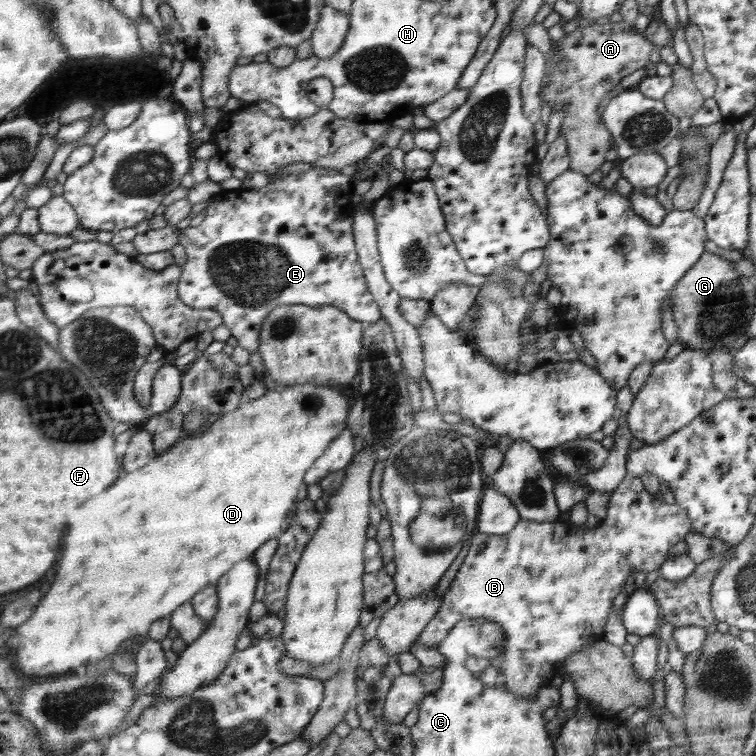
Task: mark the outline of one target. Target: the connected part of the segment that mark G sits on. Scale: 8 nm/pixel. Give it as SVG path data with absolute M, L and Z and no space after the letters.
M704 251L699 262L672 289L670 299L678 328L677 343L683 345L684 350L711 355L734 344L745 334L752 319L752 302L746 302L746 298L752 296L744 296L740 276L736 276L732 267L735 267L734 262L730 266L730 262L722 260L720 255Z

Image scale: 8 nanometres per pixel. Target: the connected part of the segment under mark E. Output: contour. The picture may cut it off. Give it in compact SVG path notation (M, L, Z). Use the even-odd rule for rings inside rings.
M294 163L280 168L274 175L276 175L276 179L270 179L269 183L259 191L246 191L246 189L242 189L242 186L238 190L220 190L212 196L210 205L205 208L205 218L202 223L183 230L181 242L187 248L189 259L181 278L180 298L192 308L214 309L215 312L218 312L223 317L223 324L229 328L231 336L236 338L238 345L249 353L256 351L259 347L259 333L263 321L272 311L282 305L300 304L316 307L329 305L343 309L348 317L368 325L383 319L382 310L367 286L363 267L359 263L358 248L354 248L354 240L352 240L352 214L354 214L352 194L354 194L354 190L352 190L353 178L350 178L350 174L344 176L342 170L339 169L318 168L310 163Z

